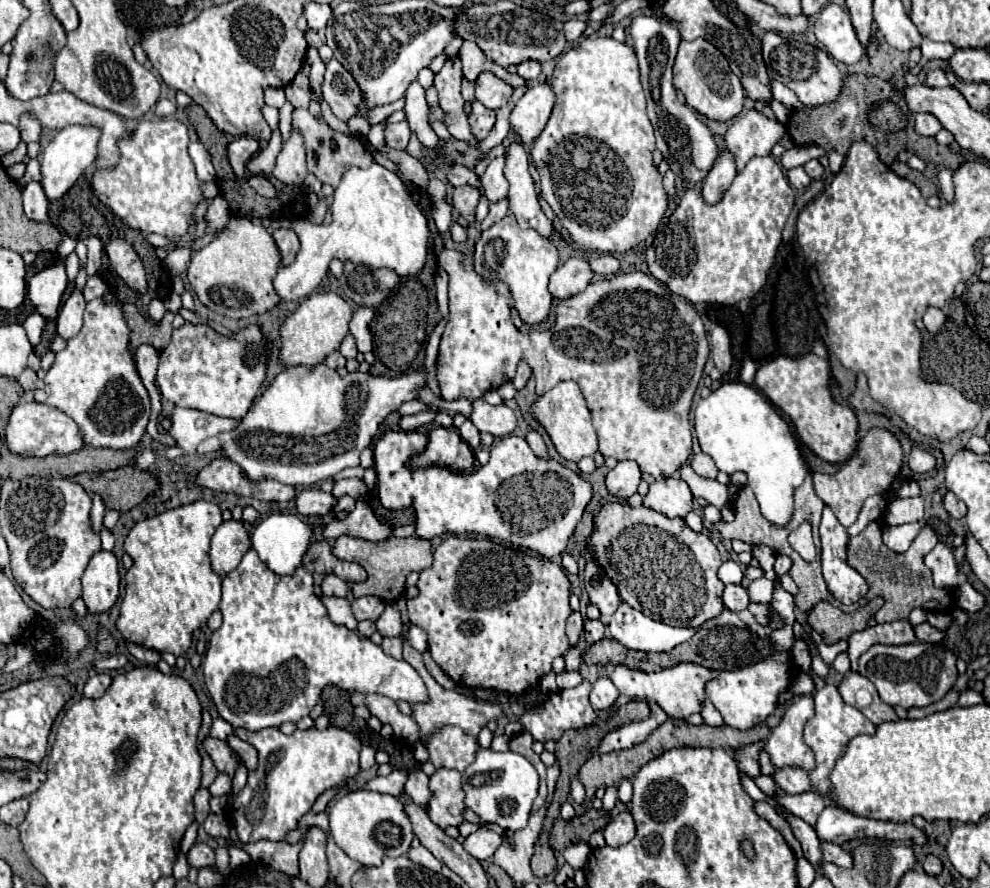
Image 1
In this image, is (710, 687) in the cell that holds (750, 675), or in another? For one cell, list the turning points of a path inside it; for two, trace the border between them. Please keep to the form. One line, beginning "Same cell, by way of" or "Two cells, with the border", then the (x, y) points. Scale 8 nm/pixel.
Same cell, by way of (738, 675), (729, 689)

